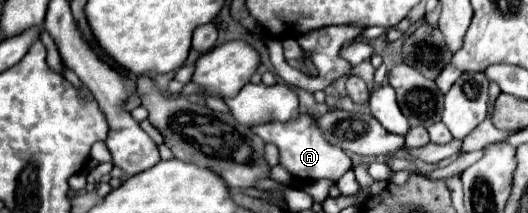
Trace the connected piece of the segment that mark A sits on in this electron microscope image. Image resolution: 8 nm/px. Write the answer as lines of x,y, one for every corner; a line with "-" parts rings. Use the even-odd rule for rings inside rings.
298,114
296,118
288,122
270,122
270,124
260,124
252,128
254,134
258,134
266,144
272,142
280,150
280,164
292,172
294,178
298,180
332,180
338,182
350,168
352,162
346,156
344,150
328,144
316,124
316,120
308,114

